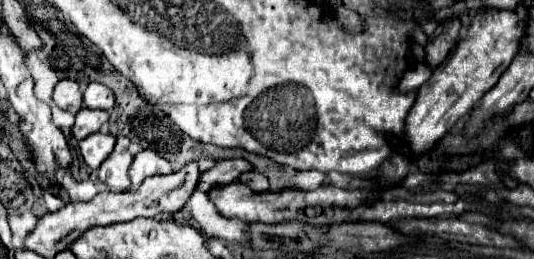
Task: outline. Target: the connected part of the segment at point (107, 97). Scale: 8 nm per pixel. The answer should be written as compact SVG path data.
M89 83L83 93L83 103L91 109L105 109L111 111L115 105L113 91L101 83Z

